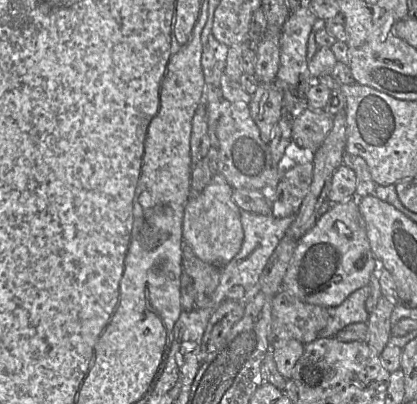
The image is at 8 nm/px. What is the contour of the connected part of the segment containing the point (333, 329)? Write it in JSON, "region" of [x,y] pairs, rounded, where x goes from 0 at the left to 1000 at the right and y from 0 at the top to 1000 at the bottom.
{"region":[[[873,708],[839,728],[818,755],[784,762],[784,804],[767,819],[763,837],[801,834],[811,819],[844,800],[880,800],[885,772],[875,748],[887,723],[887,710]]]}

